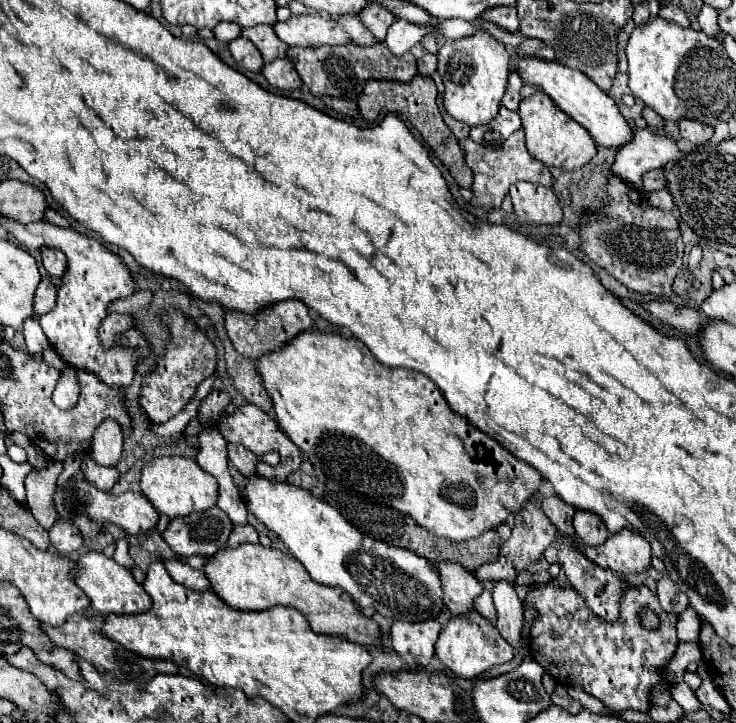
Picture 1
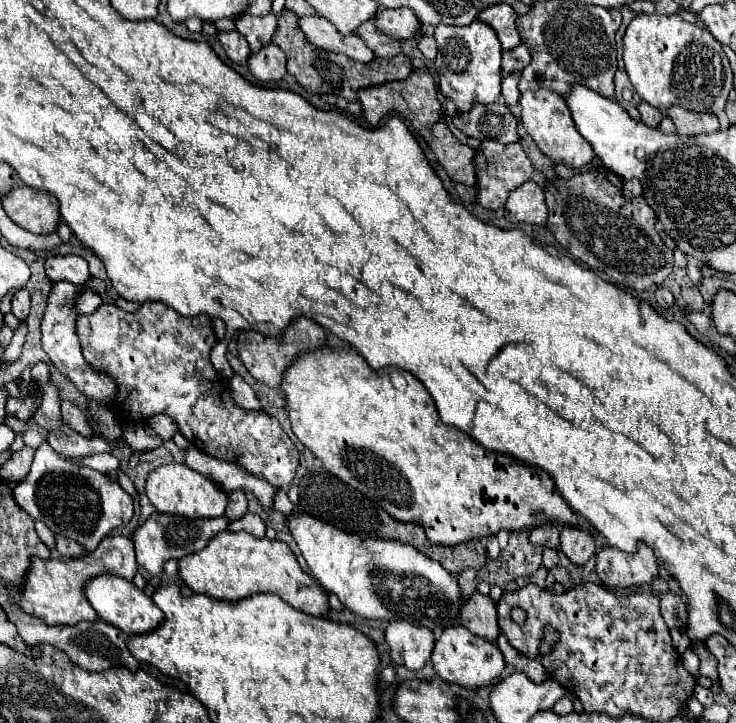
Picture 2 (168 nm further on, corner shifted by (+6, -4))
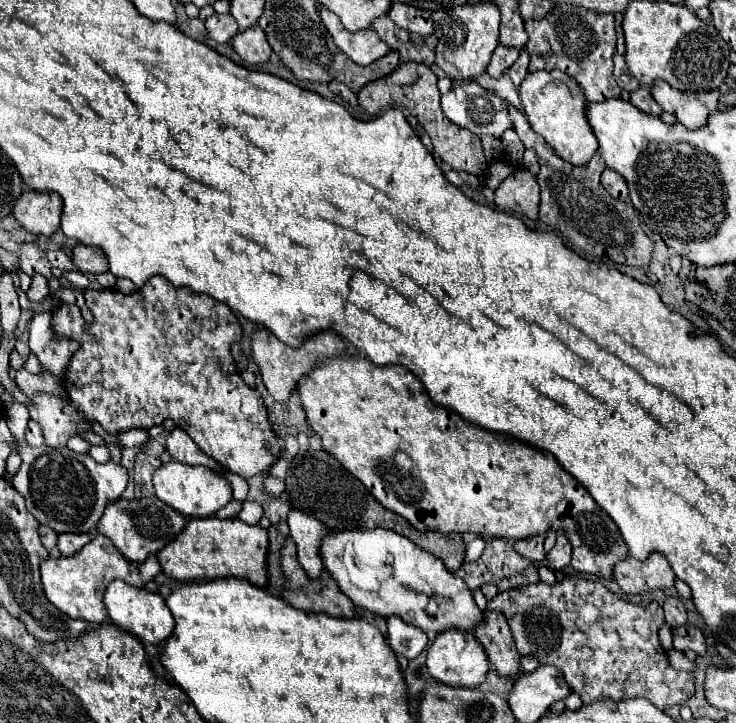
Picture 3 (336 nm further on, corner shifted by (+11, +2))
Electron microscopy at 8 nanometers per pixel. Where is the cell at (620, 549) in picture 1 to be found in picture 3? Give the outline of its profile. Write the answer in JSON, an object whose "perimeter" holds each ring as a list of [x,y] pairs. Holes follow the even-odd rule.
{"perimeter":[[[653,553],[645,563],[627,557],[615,567],[615,581],[627,595],[643,595],[655,589],[671,589],[675,573],[661,553]]]}

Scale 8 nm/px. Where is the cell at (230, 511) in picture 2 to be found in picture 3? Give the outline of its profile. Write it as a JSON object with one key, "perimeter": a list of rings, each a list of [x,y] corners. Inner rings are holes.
{"perimeter":[[[229,473],[227,475],[227,481],[231,483],[231,487],[233,487],[233,499],[237,499],[237,501],[245,501],[245,497],[247,497],[247,491],[249,491],[249,487],[247,487],[247,481],[243,479],[243,477],[239,477],[239,475],[233,475],[233,473]]]}

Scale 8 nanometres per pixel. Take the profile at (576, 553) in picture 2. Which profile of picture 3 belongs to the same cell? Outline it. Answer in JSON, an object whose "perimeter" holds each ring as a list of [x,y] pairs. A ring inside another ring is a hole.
{"perimeter":[[[559,531],[559,533],[557,533],[557,543],[555,543],[555,547],[545,555],[545,563],[547,563],[551,569],[559,571],[559,569],[565,569],[565,567],[569,565],[569,561],[571,561],[571,545],[569,545],[567,537]]]}

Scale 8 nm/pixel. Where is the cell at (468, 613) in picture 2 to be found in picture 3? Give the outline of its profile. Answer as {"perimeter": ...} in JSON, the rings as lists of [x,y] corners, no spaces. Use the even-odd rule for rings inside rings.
{"perimeter":[[[485,611],[485,623],[477,627],[475,639],[483,645],[497,675],[515,683],[515,679],[523,673],[521,655],[517,653],[515,645],[511,651],[511,629],[505,615],[499,615],[497,611]]]}

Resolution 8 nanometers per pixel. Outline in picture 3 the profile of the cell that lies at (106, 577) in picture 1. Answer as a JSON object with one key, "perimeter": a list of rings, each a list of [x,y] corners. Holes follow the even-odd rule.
{"perimeter":[[[115,579],[113,583],[109,583],[109,587],[105,591],[105,607],[107,607],[109,619],[115,625],[135,633],[143,643],[161,645],[173,633],[175,619],[173,619],[169,607],[165,605],[165,599],[147,589],[137,589],[137,587],[131,587],[131,585]]]}

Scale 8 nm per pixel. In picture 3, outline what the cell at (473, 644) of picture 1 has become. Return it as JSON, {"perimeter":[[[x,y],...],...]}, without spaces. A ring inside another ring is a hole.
{"perimeter":[[[443,631],[427,651],[427,669],[435,681],[451,687],[479,687],[489,671],[489,659],[471,631]]]}

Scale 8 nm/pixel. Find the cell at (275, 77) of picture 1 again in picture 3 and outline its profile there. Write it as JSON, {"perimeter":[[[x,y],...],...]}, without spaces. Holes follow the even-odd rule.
{"perimeter":[[[251,25],[249,31],[243,31],[243,33],[237,33],[233,39],[231,39],[231,45],[233,49],[239,53],[239,57],[251,65],[257,65],[257,63],[265,63],[271,55],[271,47],[265,39],[265,33],[261,31],[261,27]]]}

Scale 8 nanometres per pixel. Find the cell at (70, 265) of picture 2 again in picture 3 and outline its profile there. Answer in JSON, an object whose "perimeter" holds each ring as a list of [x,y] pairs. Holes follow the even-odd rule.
{"perimeter":[[[75,245],[73,249],[73,263],[77,265],[79,271],[83,273],[105,273],[109,263],[107,263],[107,257],[101,253],[99,247],[89,247],[89,245]]]}

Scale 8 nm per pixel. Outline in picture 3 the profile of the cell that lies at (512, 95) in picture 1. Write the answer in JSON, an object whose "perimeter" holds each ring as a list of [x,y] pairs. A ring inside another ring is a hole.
{"perimeter":[[[521,49],[519,59],[517,59],[517,61],[513,63],[513,67],[509,69],[509,77],[513,79],[515,87],[519,87],[519,85],[521,85],[521,81],[525,79],[525,75],[529,73],[529,71],[527,71],[527,67],[529,67],[529,53],[527,53],[525,49]]]}

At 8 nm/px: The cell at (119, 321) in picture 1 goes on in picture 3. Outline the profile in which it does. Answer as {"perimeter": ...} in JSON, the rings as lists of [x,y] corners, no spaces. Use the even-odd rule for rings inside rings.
{"perimeter":[[[155,275],[151,277],[141,289],[125,295],[117,289],[87,289],[85,291],[85,301],[87,301],[87,307],[89,311],[93,313],[93,323],[89,329],[85,329],[85,321],[83,321],[83,315],[81,315],[81,309],[77,305],[69,305],[69,303],[61,303],[57,311],[53,311],[53,333],[59,335],[59,337],[65,337],[65,339],[71,339],[71,341],[79,341],[81,343],[81,349],[73,353],[73,357],[69,359],[67,363],[67,369],[63,373],[63,387],[65,387],[65,399],[61,397],[55,397],[55,395],[45,395],[45,393],[37,393],[31,397],[31,405],[27,407],[29,409],[29,415],[33,421],[37,421],[43,429],[43,439],[45,439],[45,445],[49,447],[63,447],[67,445],[67,441],[73,437],[73,435],[79,435],[81,431],[89,431],[91,429],[91,421],[97,421],[101,423],[101,427],[115,435],[115,433],[121,433],[121,431],[129,431],[129,429],[151,429],[153,425],[161,425],[165,419],[173,419],[211,459],[215,459],[223,469],[231,471],[231,473],[237,473],[245,479],[251,479],[253,475],[261,473],[263,469],[271,467],[273,461],[279,457],[279,451],[283,447],[283,441],[277,439],[277,435],[273,433],[271,425],[269,425],[269,419],[267,419],[267,409],[263,405],[263,401],[259,397],[255,397],[255,389],[247,387],[237,371],[237,365],[235,365],[235,359],[231,355],[231,343],[235,341],[241,341],[243,333],[241,333],[241,325],[239,325],[239,319],[235,317],[235,313],[225,305],[225,303],[217,303],[215,299],[211,299],[209,295],[197,295],[189,289],[177,289],[173,287],[165,277],[161,275]]]}

